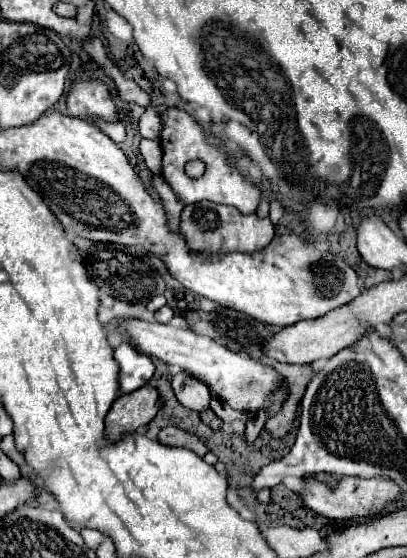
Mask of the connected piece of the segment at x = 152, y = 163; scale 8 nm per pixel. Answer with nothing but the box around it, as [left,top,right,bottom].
[139,138,163,174]

